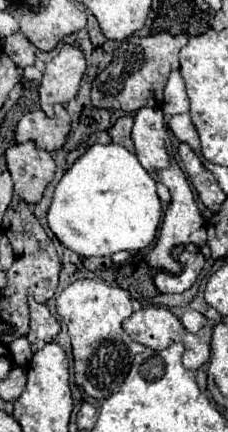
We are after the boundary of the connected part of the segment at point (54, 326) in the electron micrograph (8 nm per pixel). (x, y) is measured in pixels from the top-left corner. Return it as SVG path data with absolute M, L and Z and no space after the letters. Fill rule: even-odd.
M32 297L28 305L30 305L30 331L26 337L30 341L32 351L36 353L38 349L42 349L42 345L50 343L60 333L60 323L52 317L46 305L36 303Z

